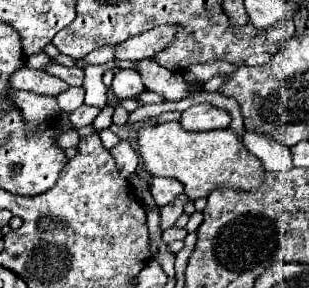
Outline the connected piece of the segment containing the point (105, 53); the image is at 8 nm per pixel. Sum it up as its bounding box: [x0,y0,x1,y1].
[77,46,115,66]

